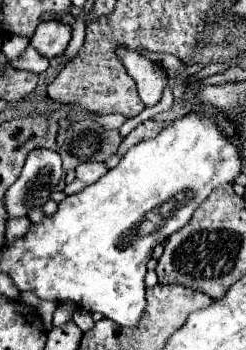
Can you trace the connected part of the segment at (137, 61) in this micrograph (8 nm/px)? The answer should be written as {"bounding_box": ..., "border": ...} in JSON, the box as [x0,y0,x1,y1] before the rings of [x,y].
{"bounding_box":[115,46,165,106],"border":[[[123,46],[115,48],[117,56],[123,60],[123,66],[127,74],[135,80],[139,96],[145,106],[155,106],[161,100],[161,92],[165,88],[165,76],[159,68],[159,64],[147,60],[145,56],[127,50]]]}

